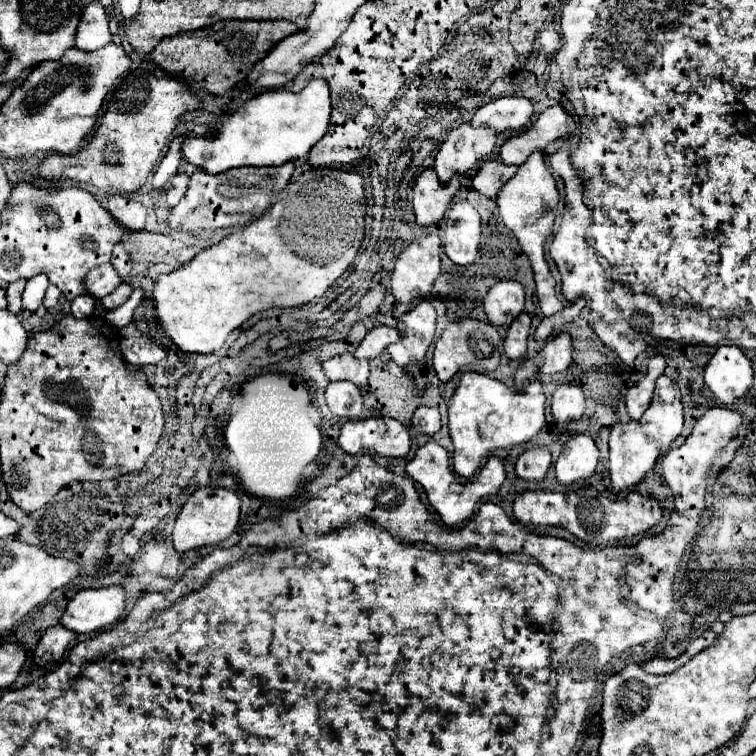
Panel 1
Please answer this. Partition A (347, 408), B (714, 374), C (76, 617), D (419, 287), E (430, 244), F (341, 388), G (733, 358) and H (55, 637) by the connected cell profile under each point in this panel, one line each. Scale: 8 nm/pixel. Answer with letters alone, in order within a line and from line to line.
A F
B G
C
D E
H

